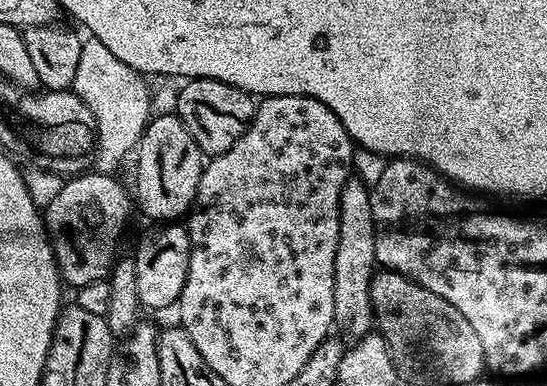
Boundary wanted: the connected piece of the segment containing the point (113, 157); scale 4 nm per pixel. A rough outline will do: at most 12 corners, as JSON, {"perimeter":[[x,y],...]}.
{"perimeter":[[82,42],[71,90],[95,117],[94,168],[116,172],[151,118],[146,76]]}

